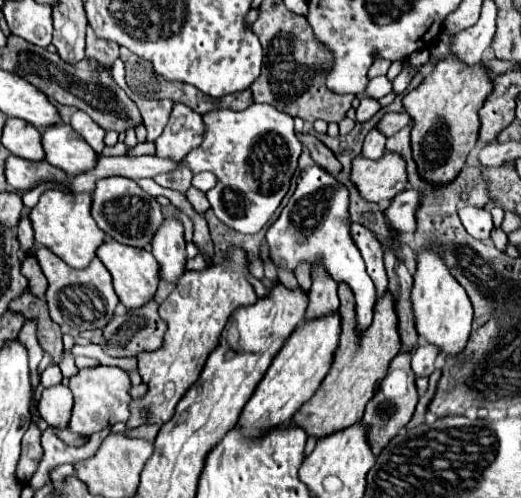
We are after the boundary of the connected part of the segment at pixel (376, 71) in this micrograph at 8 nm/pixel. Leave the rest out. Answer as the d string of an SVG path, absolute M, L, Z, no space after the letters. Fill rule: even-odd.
M375 58L373 66L369 68L369 78L375 78L375 76L383 76L383 74L387 74L389 66L391 66L391 62L389 62L389 60L383 60L383 58Z

